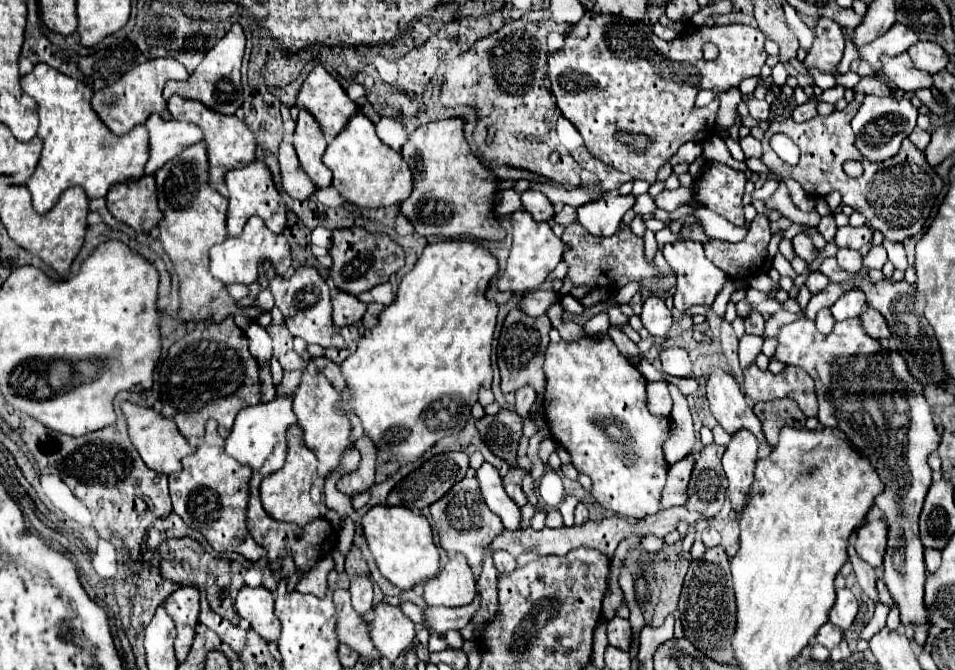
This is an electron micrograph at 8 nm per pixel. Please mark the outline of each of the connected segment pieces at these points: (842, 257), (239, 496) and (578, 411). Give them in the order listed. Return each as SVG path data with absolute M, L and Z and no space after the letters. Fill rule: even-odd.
M843 248L843 250L839 250L837 252L837 262L839 262L839 266L845 270L845 272L859 272L863 266L861 266L861 254L859 252L855 252L855 250L851 250L851 248Z
M209 420L205 424L205 436L193 454L181 460L183 470L179 474L169 474L169 492L173 500L173 510L183 518L187 526L199 530L205 540L217 552L235 552L251 562L257 562L267 552L251 538L245 524L245 508L249 498L249 476L251 468L241 466L229 458L223 450L225 440L217 434L217 422Z
M583 336L577 342L551 342L545 352L543 364L547 386L543 410L553 440L557 440L571 456L573 466L593 480L593 498L605 510L617 512L619 516L645 518L661 510L661 490L669 464L663 456L663 442L669 434L669 418L653 416L647 410L647 380L641 372L619 354L615 342L609 336L593 338Z

